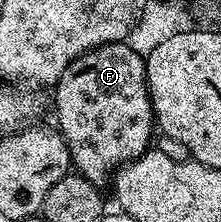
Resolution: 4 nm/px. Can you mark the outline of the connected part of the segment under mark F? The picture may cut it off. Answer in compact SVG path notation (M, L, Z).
M127 42L103 44L78 56L76 60L69 62L69 66L65 66L65 74L61 74L61 78L53 86L54 123L65 138L74 171L96 186L103 186L106 180L108 183L124 164L148 151L153 144L151 131L154 133L157 128L155 111L151 108L147 89L147 65L144 57L138 56L129 45Z

